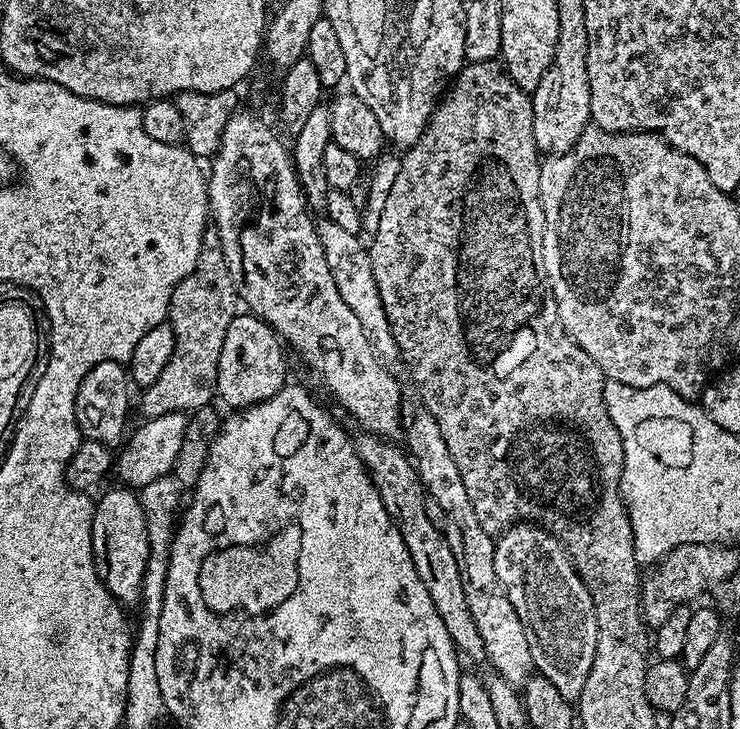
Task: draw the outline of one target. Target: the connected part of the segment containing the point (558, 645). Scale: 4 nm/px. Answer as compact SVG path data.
M517 522L508 531L500 533L495 541L494 570L498 570L498 578L514 610L518 610L518 618L530 646L533 669L547 678L558 689L558 694L562 694L562 698L576 702L582 694L582 686L586 686L586 674L590 674L598 642L594 602L590 598L590 590L586 590L582 578L576 573L576 565L568 555L567 548L560 543L560 537L548 530L543 532L532 524L535 523Z

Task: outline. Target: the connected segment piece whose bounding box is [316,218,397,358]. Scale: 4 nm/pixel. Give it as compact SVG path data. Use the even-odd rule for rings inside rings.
M324 218L321 219L319 223L316 224L316 233L320 235L320 242L322 244L322 250L326 256L326 266L330 266L330 275L334 277L334 286L338 286L338 294L342 294L342 302L346 302L346 306L350 306L350 310L354 310L354 314L358 318L358 322L362 322L362 330L366 330L366 334L368 335L368 340L371 342L373 348L376 350L377 356L381 358L387 358L387 356L395 357L397 355L396 351L396 343L394 342L394 338L392 337L392 331L390 330L390 322L386 318L386 310L382 306L382 298L378 294L378 282L374 282L374 270L370 266L370 258L368 257L368 249L366 247L365 241L360 241L361 238L357 233L351 232L350 230L342 230L342 226L338 226L337 224L333 224L331 220Z

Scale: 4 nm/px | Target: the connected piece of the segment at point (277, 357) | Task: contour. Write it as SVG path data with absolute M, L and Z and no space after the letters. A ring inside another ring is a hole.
M238 314L226 330L226 338L222 338L216 396L224 399L229 404L229 409L239 410L278 394L278 390L289 379L288 360L284 357L284 352L286 353L285 345L265 320L251 314Z

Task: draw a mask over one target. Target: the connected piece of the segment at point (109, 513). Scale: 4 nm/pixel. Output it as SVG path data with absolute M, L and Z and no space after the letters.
M115 486L101 500L97 499L92 513L92 553L96 570L110 594L121 605L139 605L142 578L148 557L146 518L139 495L127 486Z

